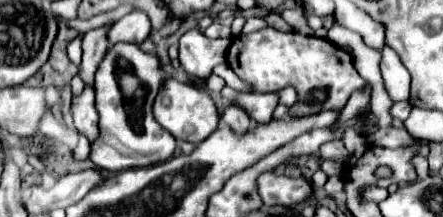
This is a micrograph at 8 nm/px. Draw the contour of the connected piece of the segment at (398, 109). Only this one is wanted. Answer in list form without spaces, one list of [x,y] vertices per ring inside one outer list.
[[[394,102],[392,108],[390,108],[390,116],[392,116],[392,118],[398,118],[398,120],[404,122],[404,120],[408,118],[410,110],[412,110],[410,102]]]

